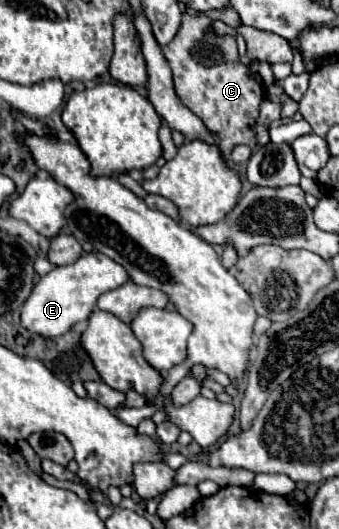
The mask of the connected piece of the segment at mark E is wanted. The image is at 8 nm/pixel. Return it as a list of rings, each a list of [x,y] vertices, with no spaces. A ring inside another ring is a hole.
[[[83,253],[77,261],[55,267],[39,279],[31,297],[25,301],[21,309],[21,325],[43,337],[59,337],[67,333],[75,323],[89,319],[101,293],[117,289],[127,281],[129,273],[125,271],[125,267],[115,263],[105,253]]]

